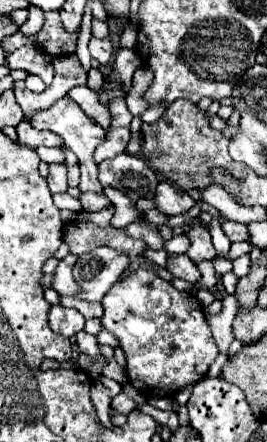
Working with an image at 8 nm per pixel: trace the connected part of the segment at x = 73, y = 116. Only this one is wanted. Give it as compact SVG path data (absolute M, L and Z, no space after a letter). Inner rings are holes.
M67 96L57 100L49 110L43 110L43 112L37 112L33 118L29 118L29 122L39 128L39 130L51 130L55 134L59 134L63 140L65 140L65 148L69 148L71 152L77 154L79 158L79 168L81 168L81 182L79 182L79 188L81 192L95 192L95 194L103 194L103 186L97 178L99 174L99 164L93 162L93 152L97 150L97 146L101 142L105 142L105 130L95 124L75 102L71 102Z

